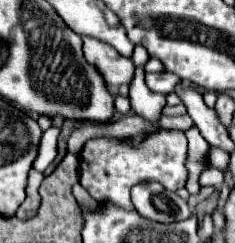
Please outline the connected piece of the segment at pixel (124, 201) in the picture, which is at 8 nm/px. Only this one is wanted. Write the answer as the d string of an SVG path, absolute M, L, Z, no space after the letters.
M158 130L132 146L124 138L92 138L80 152L80 184L98 202L112 200L122 208L132 208L130 188L138 182L160 182L166 190L186 186L188 144L182 130Z

